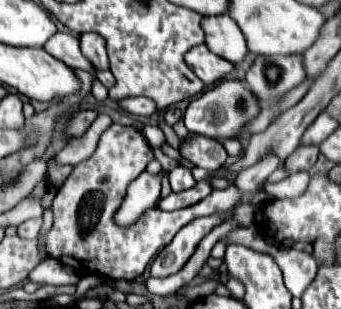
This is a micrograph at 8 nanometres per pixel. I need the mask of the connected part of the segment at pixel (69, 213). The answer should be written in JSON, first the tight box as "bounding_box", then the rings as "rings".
{"bounding_box":[45,124,241,280],"rings":[[[111,124],[101,134],[95,152],[85,162],[73,166],[73,172],[55,194],[55,220],[45,236],[45,256],[71,266],[79,274],[95,272],[113,280],[135,280],[143,274],[153,256],[165,248],[185,224],[199,216],[225,212],[241,200],[235,186],[227,190],[213,190],[213,194],[203,198],[199,206],[172,212],[154,207],[147,210],[131,228],[119,228],[115,222],[115,212],[127,194],[127,186],[145,170],[151,160],[153,152],[147,140],[135,128]]]}

